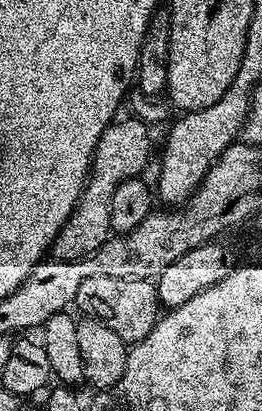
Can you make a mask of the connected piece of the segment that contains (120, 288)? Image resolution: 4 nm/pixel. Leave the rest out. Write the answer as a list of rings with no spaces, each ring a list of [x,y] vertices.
[[[95,275],[93,279],[85,279],[81,287],[77,287],[74,308],[80,309],[83,317],[92,317],[112,331],[117,331],[128,346],[136,345],[149,331],[153,331],[161,316],[159,290],[151,279],[113,279],[110,275]]]

